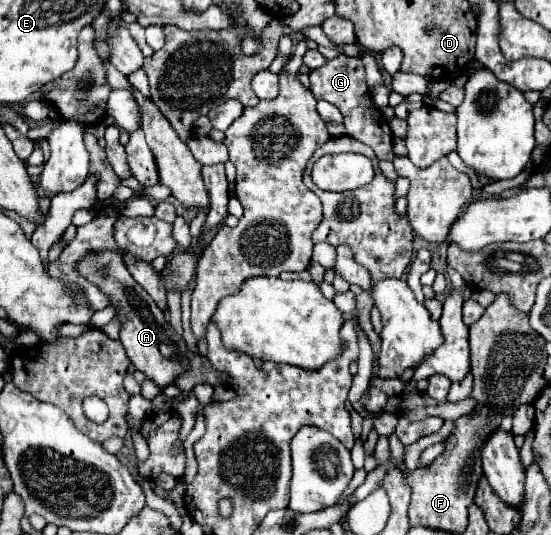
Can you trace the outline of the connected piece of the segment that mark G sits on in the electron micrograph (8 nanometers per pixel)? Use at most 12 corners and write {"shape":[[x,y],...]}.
{"shape":[[338,54],[310,72],[338,106],[346,136],[394,160],[392,130],[372,102],[362,60]]}

